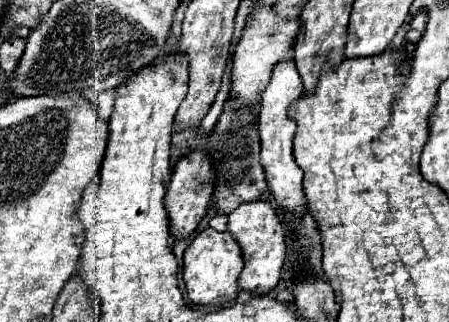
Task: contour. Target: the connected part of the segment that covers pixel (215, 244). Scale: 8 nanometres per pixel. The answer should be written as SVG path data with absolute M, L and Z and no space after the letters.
M214 228L202 230L184 252L184 282L186 294L192 304L200 306L226 306L232 304L242 292L238 276L244 268L244 258L238 242L228 232L216 232Z

